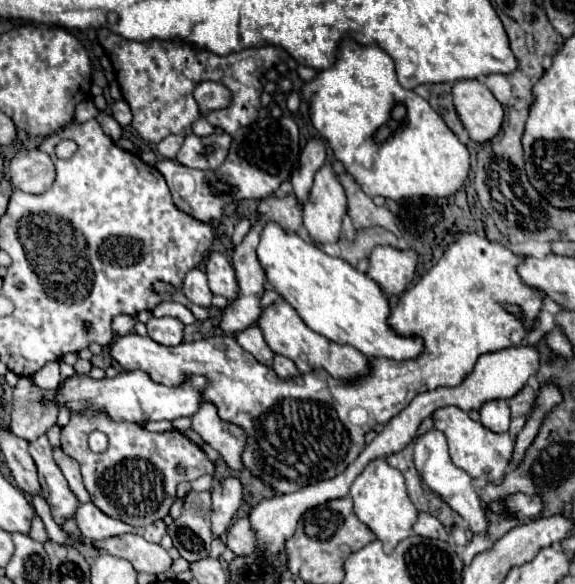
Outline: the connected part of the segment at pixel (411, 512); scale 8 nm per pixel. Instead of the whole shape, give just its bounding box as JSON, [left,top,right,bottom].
[349,458,417,552]

